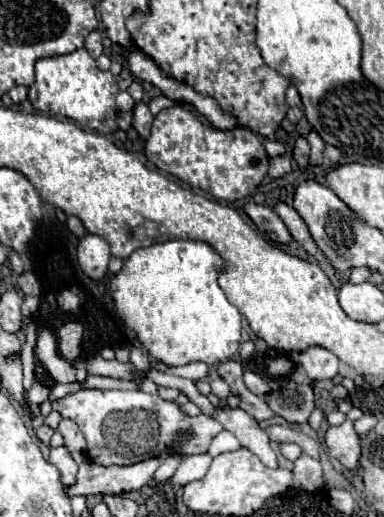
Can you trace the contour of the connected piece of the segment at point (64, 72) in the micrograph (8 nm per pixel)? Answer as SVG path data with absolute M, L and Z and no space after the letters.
M82 47L68 55L40 59L36 63L36 81L28 89L28 99L42 113L68 117L80 123L82 127L108 135L118 129L116 125L118 91L120 89L118 89L116 77L110 71L100 71L96 67L96 61Z

